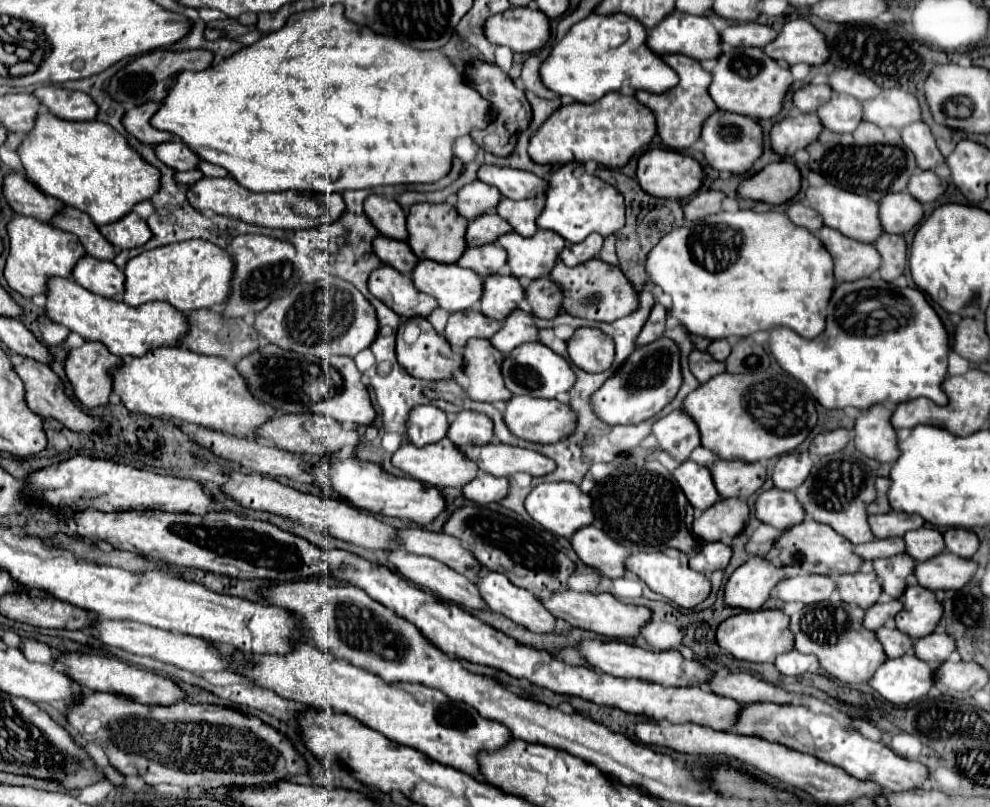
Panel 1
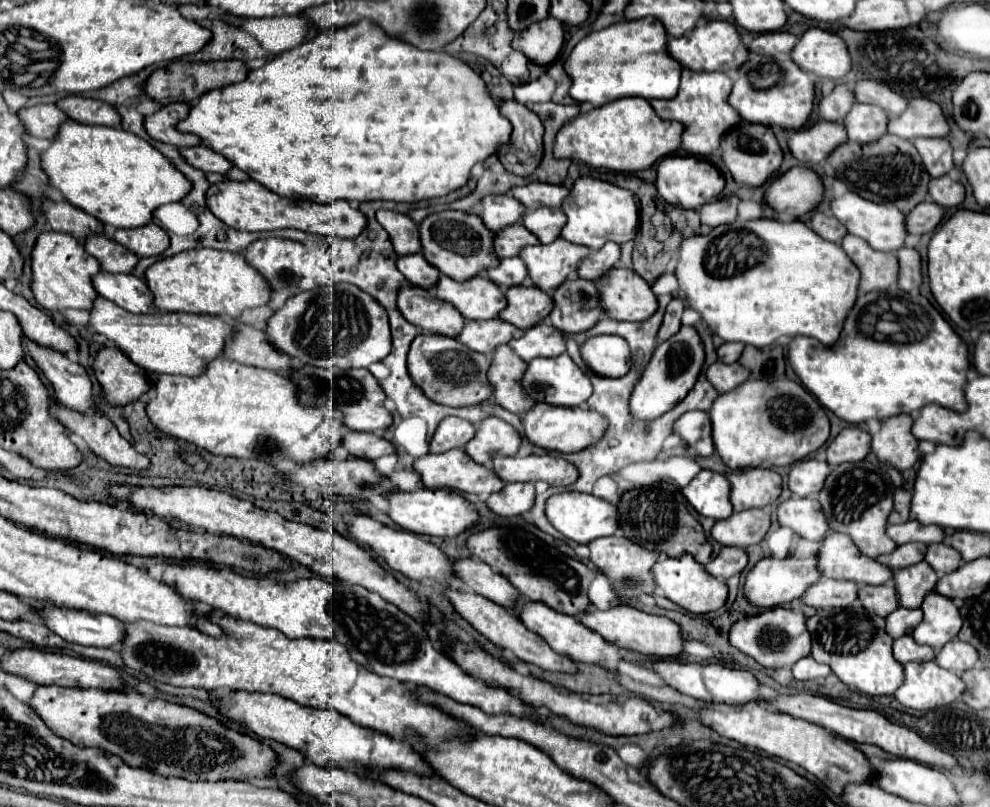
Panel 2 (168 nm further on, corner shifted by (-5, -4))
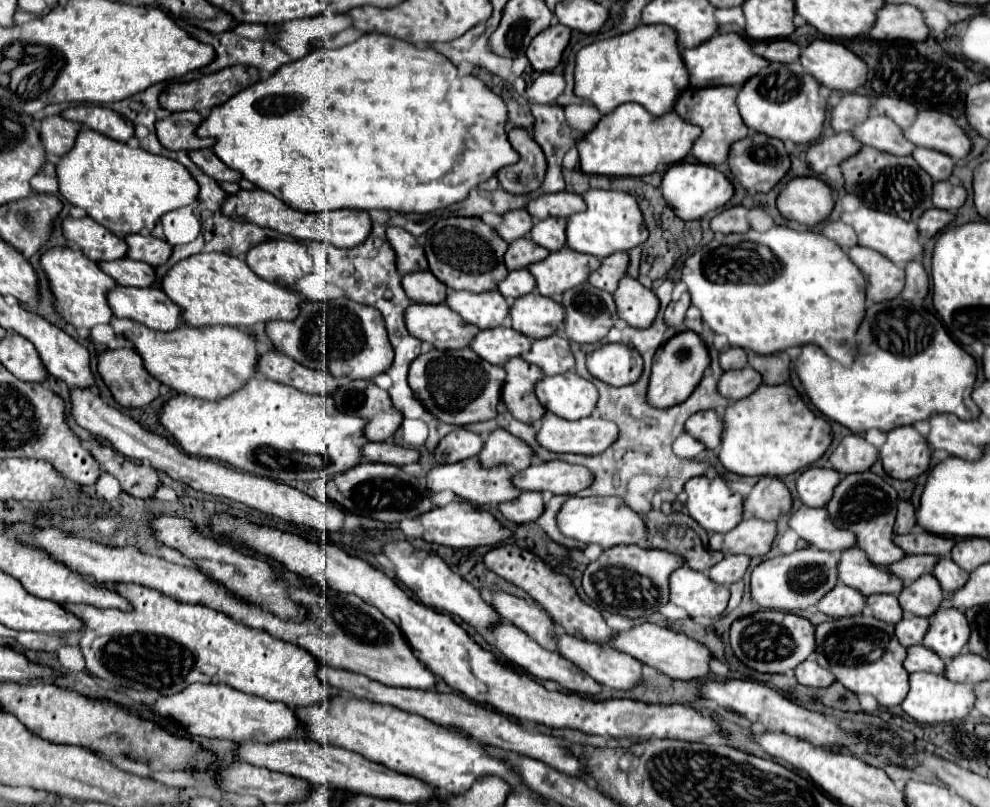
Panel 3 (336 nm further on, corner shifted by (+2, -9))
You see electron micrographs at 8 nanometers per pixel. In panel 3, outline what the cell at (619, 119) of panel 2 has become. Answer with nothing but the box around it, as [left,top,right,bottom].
[576,103,700,177]

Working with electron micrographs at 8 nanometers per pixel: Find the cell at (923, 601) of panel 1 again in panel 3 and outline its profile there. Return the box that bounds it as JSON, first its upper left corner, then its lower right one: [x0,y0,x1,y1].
[922,607,970,659]

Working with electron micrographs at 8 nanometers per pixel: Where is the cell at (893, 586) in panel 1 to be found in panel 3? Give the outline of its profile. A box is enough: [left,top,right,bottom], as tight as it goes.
[898,575,944,617]

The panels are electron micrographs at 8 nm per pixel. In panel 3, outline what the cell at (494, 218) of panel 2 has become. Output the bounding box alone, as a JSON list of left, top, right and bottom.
[496,209,532,243]

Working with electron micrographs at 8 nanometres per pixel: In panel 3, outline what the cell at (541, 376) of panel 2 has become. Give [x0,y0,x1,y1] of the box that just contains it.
[534,371,598,419]

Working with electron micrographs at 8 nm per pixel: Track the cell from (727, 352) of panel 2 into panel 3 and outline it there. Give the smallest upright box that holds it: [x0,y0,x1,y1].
[718,347,748,371]

